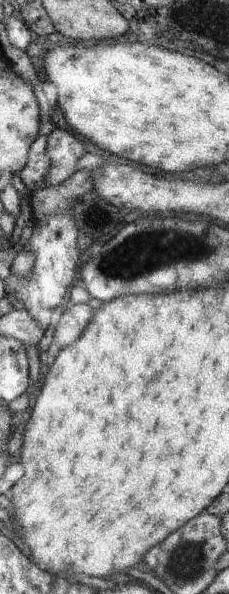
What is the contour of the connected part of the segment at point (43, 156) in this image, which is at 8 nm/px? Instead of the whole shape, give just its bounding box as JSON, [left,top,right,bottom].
[20,134,52,191]

